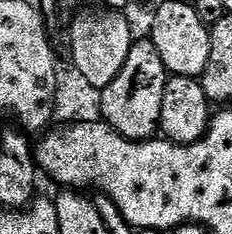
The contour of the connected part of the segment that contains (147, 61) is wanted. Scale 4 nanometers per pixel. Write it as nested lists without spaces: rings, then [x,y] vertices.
[[[149,40],[135,41],[119,75],[102,91],[102,118],[133,142],[155,137],[160,130],[160,104],[164,104],[167,77],[168,71],[164,60],[160,60],[160,52],[156,52],[156,44]]]

